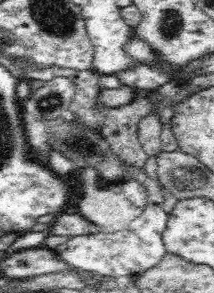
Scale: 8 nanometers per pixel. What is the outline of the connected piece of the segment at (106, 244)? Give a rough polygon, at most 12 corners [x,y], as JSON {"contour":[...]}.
{"contour":[[148,203],[126,230],[71,236],[73,268],[140,276],[167,255],[168,213]]}

